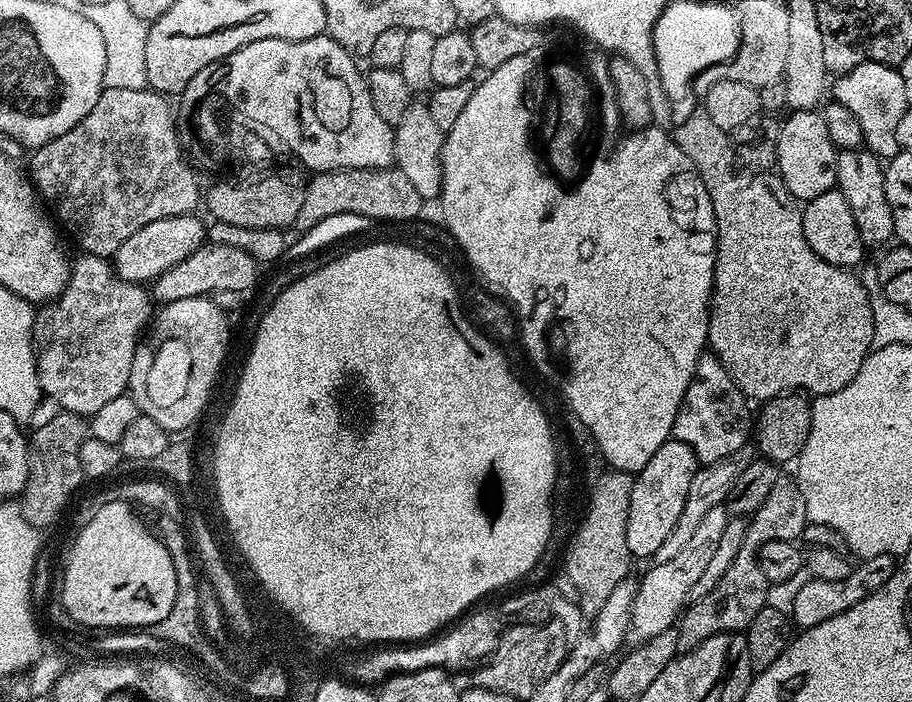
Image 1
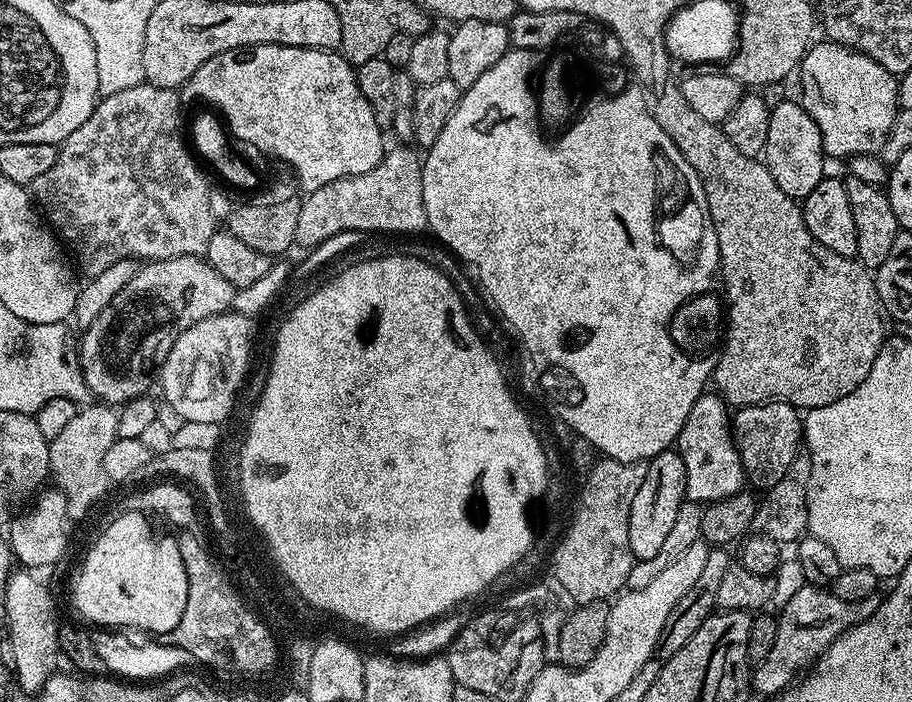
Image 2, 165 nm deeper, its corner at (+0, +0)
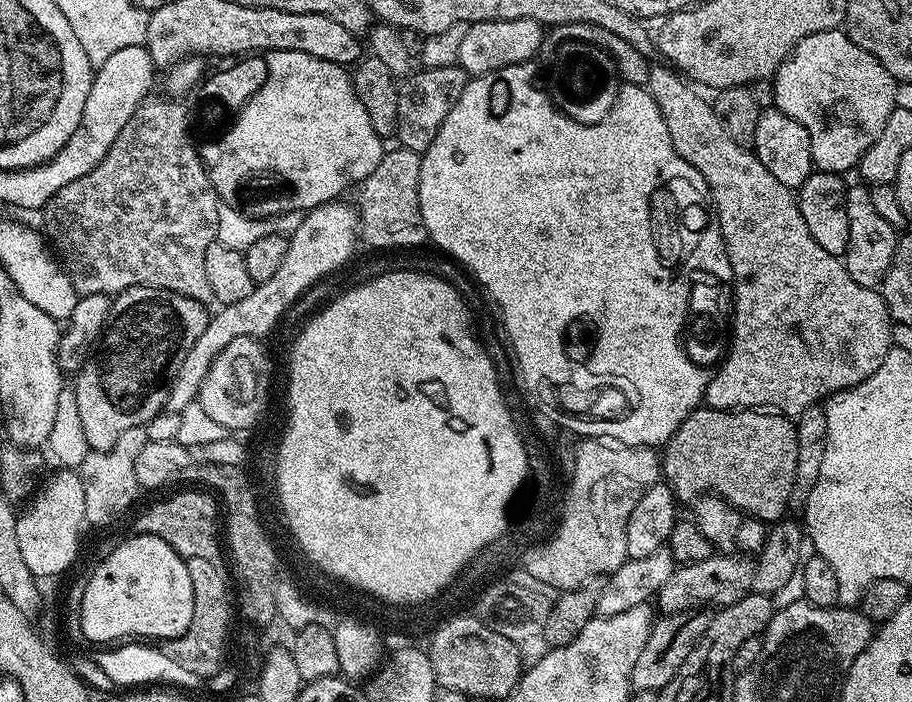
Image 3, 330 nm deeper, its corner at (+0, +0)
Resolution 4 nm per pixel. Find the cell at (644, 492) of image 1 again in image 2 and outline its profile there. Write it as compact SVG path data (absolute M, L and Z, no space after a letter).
M669 450L658 454L653 460L647 461L646 478L642 478L642 486L638 486L638 494L634 494L634 502L630 506L630 550L633 561L649 560L662 550L670 530L674 530L674 521L686 503L686 466L679 451Z

